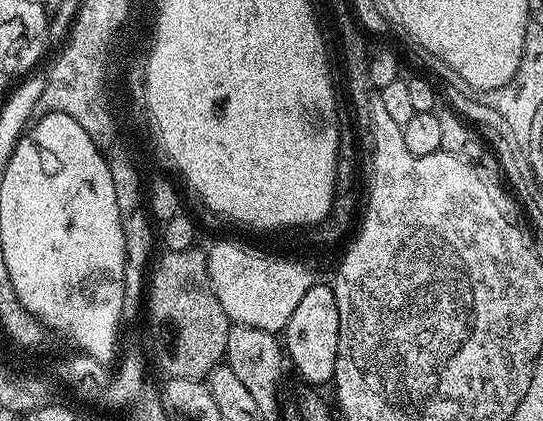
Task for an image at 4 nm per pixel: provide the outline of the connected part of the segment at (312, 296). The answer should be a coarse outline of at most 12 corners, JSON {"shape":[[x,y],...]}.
{"shape":[[313,284],[282,331],[312,388],[336,376],[338,300]]}

